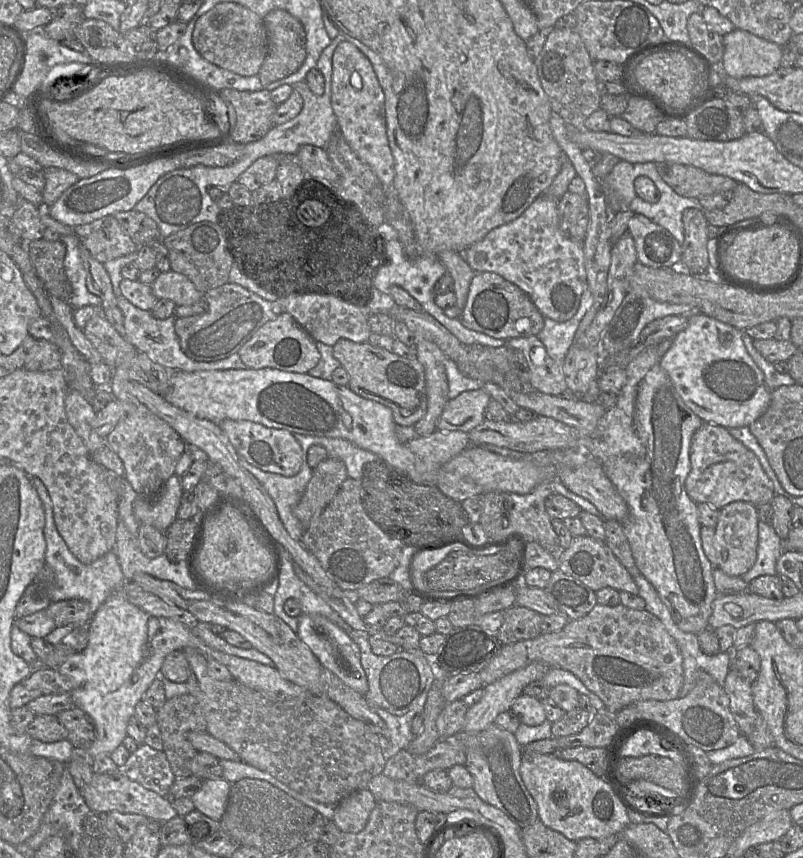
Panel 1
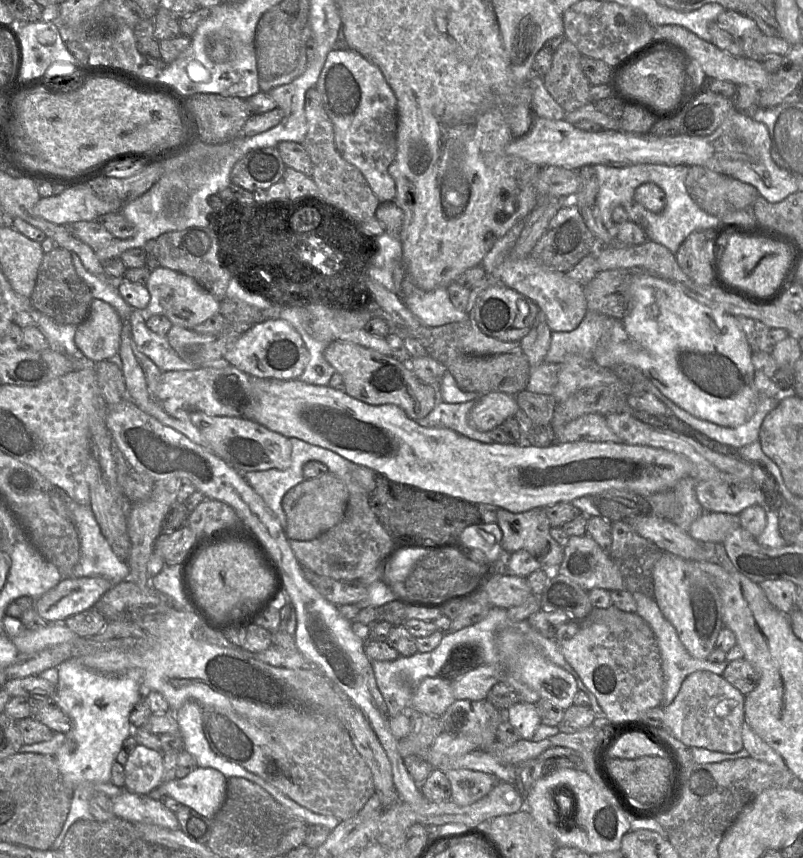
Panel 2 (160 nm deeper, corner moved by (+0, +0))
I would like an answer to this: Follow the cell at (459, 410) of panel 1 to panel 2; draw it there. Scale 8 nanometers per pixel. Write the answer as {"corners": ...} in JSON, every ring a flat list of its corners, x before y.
{"corners":[[490,392,480,396,469,415,470,425,482,432,500,427,520,409,515,396,504,392]]}

